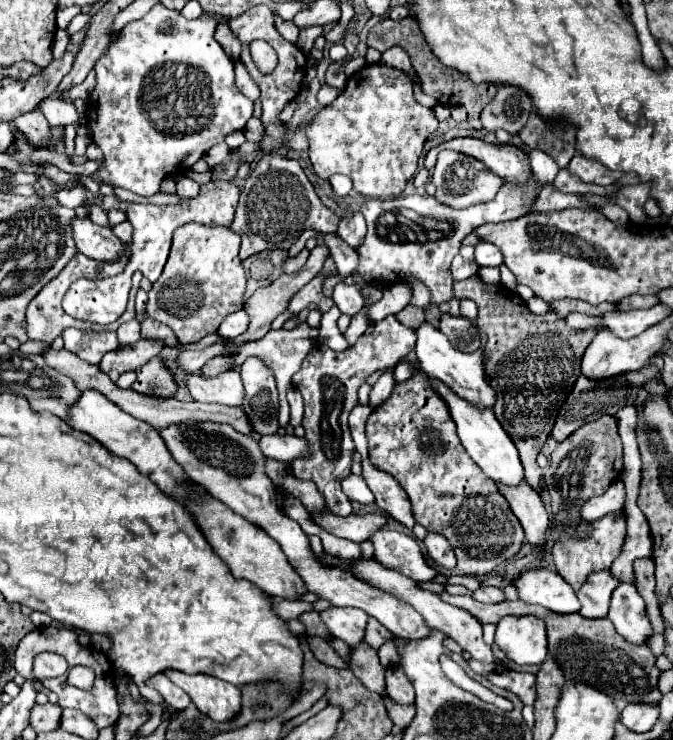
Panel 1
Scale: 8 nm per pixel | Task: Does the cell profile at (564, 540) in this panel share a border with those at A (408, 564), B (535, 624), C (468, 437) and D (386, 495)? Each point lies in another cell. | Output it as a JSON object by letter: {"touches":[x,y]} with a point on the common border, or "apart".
{"A":"apart","B":"apart","C":"apart","D":"apart"}

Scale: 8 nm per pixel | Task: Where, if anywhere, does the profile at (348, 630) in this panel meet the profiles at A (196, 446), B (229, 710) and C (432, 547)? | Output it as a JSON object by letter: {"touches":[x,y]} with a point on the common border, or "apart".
{"A":{"touches":[352,607]},"B":"apart","C":"apart"}

